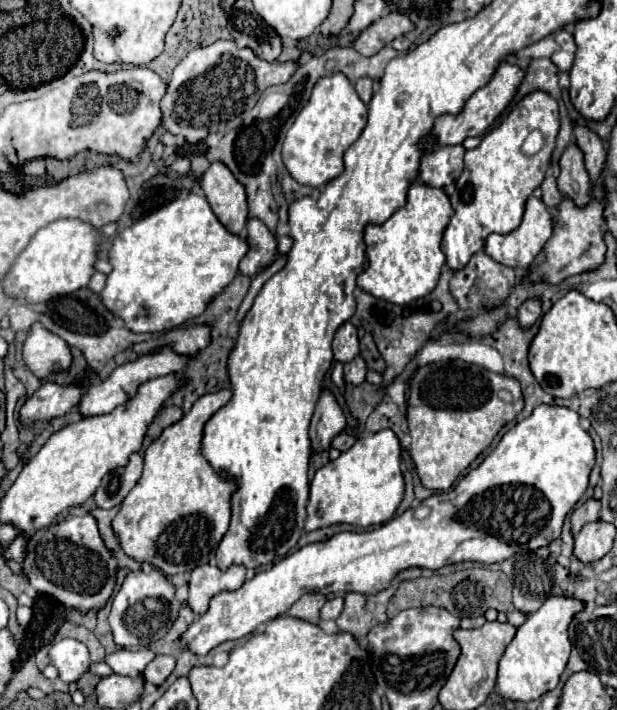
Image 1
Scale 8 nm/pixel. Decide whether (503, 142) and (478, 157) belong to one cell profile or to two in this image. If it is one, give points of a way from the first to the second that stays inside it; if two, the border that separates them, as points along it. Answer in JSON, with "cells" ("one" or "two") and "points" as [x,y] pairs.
{"cells":"one","points":[[483,161]]}

